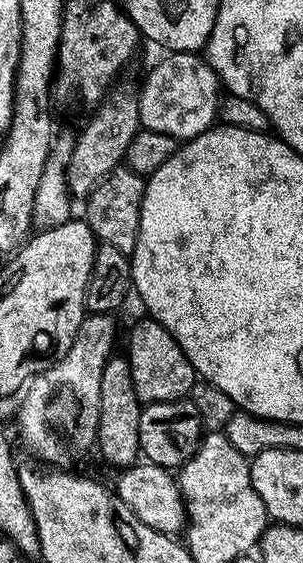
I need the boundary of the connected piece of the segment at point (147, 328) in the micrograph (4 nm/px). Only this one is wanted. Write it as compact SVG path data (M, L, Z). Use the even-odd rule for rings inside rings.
M143 319L128 333L128 350L126 356L134 375L134 391L138 391L138 399L144 405L166 403L167 401L183 401L198 382L196 369L186 359L186 351L178 347L174 335L162 327L162 323L151 319Z

